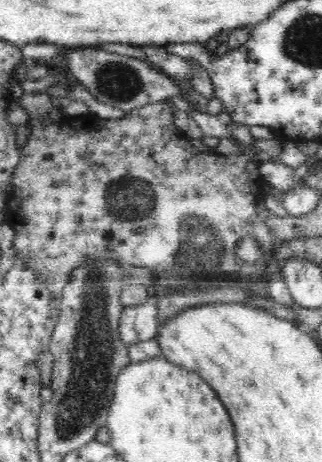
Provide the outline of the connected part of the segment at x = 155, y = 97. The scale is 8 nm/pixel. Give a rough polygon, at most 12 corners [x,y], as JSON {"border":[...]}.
{"border":[[22,47],[31,63],[64,58],[95,99],[130,112],[179,103],[178,81],[102,48]]}

